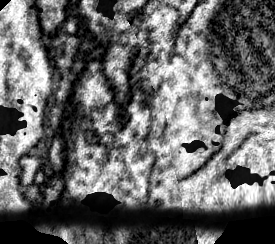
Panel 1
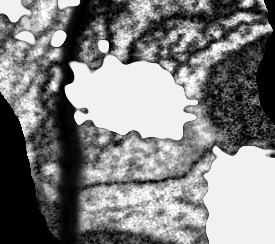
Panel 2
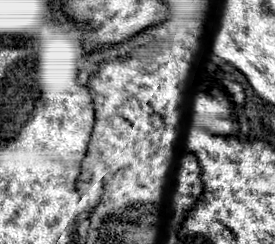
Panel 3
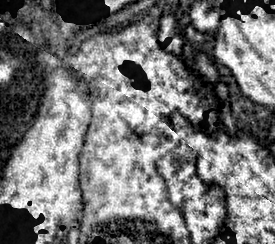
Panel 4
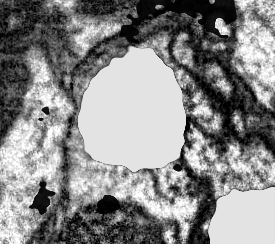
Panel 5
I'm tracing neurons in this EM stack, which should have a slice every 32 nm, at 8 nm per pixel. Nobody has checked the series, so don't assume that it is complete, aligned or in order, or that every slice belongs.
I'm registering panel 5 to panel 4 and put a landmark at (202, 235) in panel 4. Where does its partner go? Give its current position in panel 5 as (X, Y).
(188, 223)

